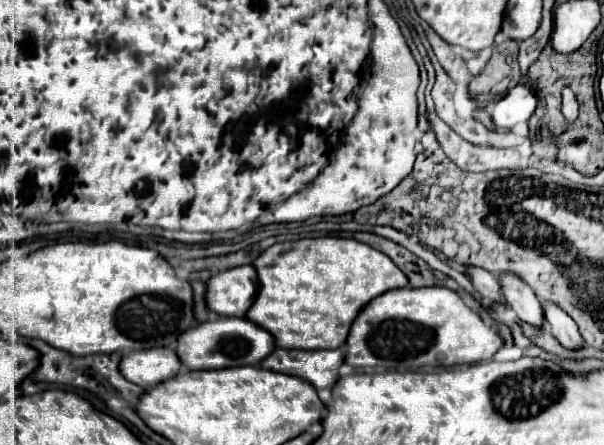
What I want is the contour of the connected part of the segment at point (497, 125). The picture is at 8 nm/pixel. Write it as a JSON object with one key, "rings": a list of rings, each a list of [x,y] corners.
{"rings":[[[526,86],[512,88],[500,102],[490,110],[494,130],[512,130],[516,124],[528,122],[536,110],[536,96]]]}

